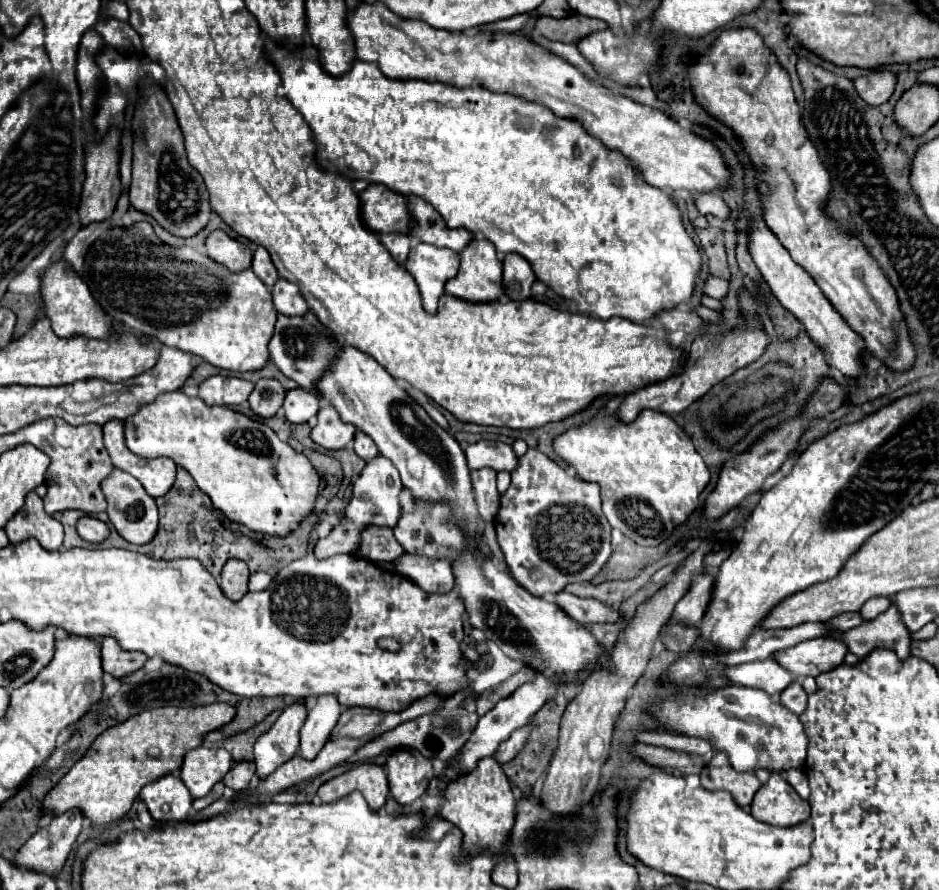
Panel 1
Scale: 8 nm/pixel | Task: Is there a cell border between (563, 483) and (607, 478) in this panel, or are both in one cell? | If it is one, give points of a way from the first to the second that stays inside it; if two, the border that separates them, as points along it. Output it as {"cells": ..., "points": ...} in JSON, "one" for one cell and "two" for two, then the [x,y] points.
{"cells":"two","points":[[573,473],[586,482],[596,482],[596,484],[600,485],[602,512],[608,519],[612,530]]}

